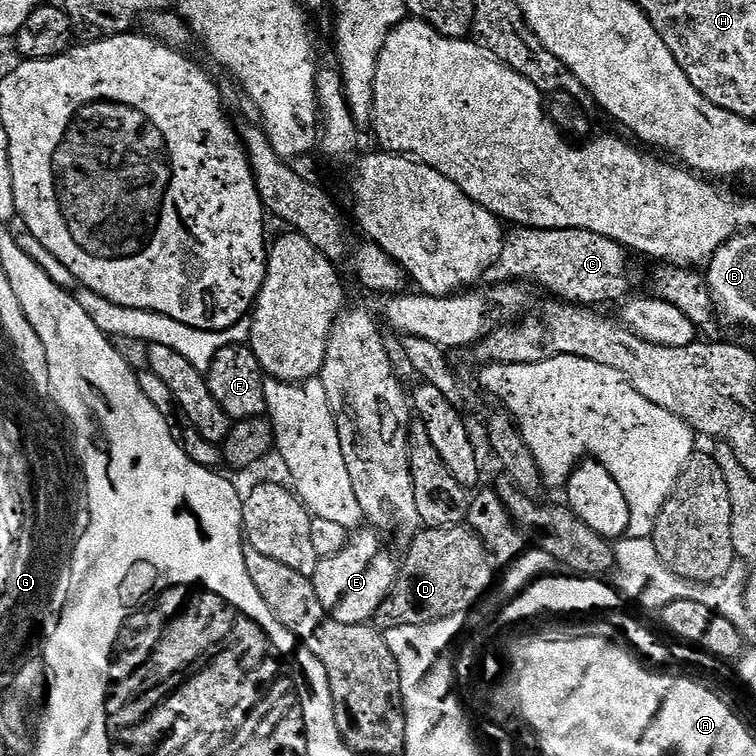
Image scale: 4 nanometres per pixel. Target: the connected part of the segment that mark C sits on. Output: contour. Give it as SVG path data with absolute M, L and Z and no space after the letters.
M522 228L507 237L502 254L492 263L486 276L489 281L506 284L509 282L525 282L533 280L541 284L548 293L558 297L561 301L581 306L604 306L607 300L616 300L619 296L627 297L632 288L632 276L628 273L628 259L630 253L618 242L606 238L602 234L594 234L590 230L577 228Z

